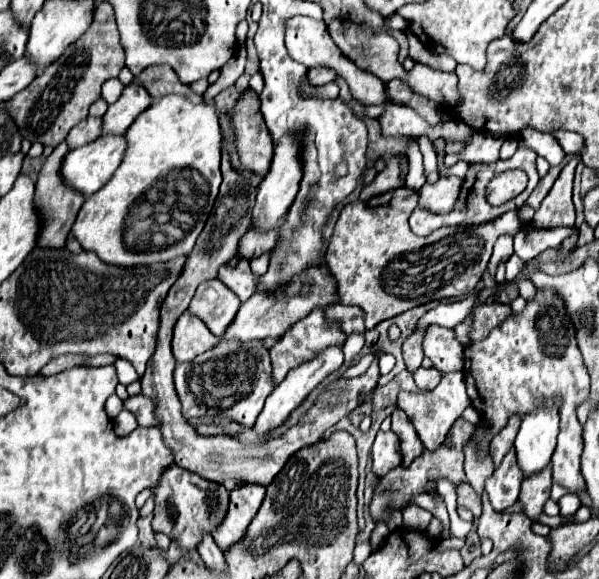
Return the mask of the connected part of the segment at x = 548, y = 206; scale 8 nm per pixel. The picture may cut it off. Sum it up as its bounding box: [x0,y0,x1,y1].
[531,158,579,228]

